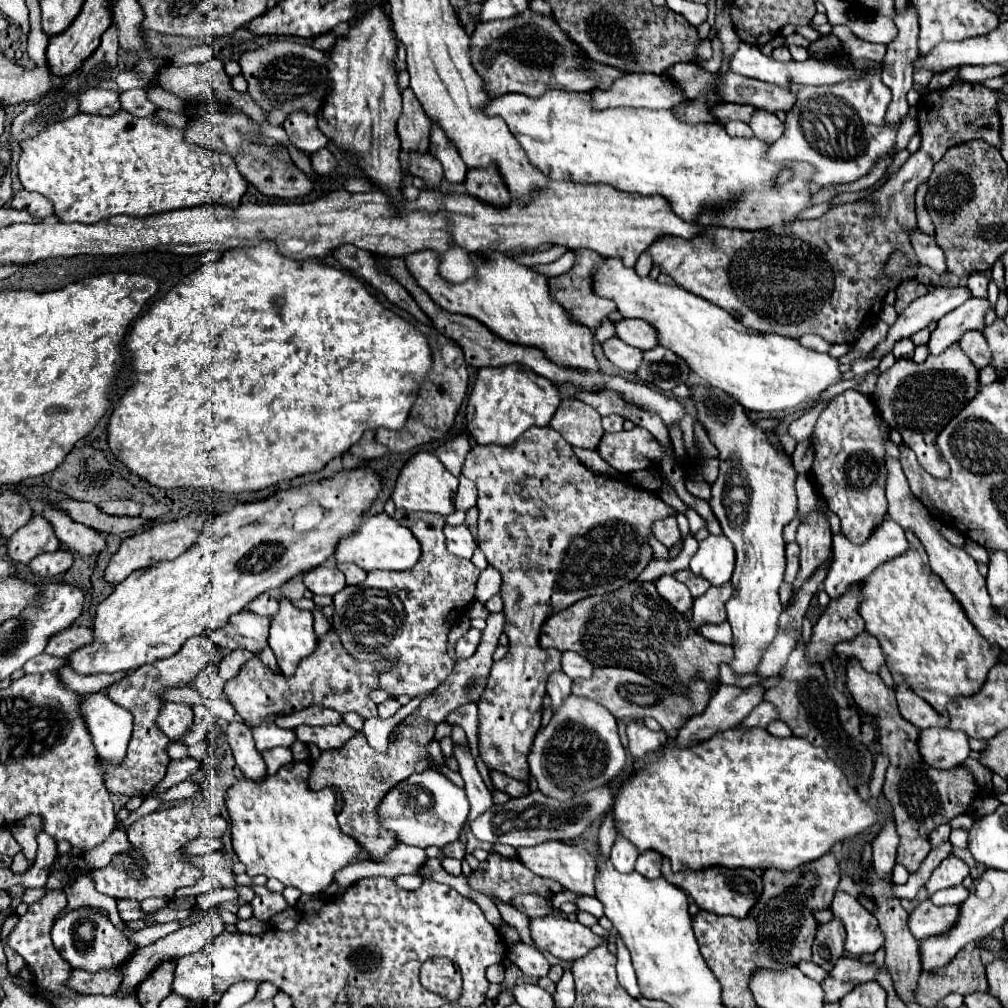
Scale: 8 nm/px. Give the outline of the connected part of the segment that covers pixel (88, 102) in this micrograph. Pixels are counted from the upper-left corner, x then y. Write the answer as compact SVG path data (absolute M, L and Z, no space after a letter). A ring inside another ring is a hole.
M87 90L81 98L81 112L87 114L101 114L101 116L109 116L113 112L117 112L119 106L119 94L111 92L111 90Z

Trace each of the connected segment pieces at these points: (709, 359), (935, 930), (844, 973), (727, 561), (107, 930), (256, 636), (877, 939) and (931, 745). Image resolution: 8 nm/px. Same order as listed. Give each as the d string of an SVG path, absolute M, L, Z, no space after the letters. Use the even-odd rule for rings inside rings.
M607 258L605 268L597 272L595 292L611 298L625 318L641 318L653 324L665 348L681 356L713 388L723 390L751 412L793 410L841 382L839 358L805 348L793 338L749 330L709 300L697 298L679 286L661 286L649 276L641 278L633 268L625 268L621 260Z
M927 900L909 914L909 930L917 940L947 934L959 918L959 906L933 908Z
M841 958L837 960L833 972L829 972L829 980L825 980L825 1000L827 1002L839 1002L841 996L845 996L851 988L855 988L861 982L875 980L881 970L887 970L885 964L877 966L875 962L863 964L859 958Z
M709 534L699 542L697 552L693 554L689 568L693 574L703 576L713 586L721 586L731 580L735 566L735 548L727 536Z
M83 906L83 908L75 908L75 910L65 910L53 924L51 930L51 938L55 948L59 950L59 954L73 966L73 968L85 968L89 972L97 972L97 968L111 968L117 966L121 962L125 962L129 956L133 956L133 952L137 950L137 946L133 942L129 942L113 924L111 920L101 914L95 912L91 906Z
M243 610L239 614L233 614L227 626L207 632L207 636L209 640L213 640L213 644L217 644L217 648L223 650L245 648L251 650L255 656L259 656L259 652L267 646L269 618Z
M837 890L831 904L831 912L845 924L847 952L861 956L865 952L873 954L879 946L883 946L885 938L883 932L877 928L877 918L871 912L867 912L855 896Z
M941 728L923 730L919 748L921 756L925 756L925 760L929 760L935 768L955 768L971 754L969 736L965 736L965 732Z

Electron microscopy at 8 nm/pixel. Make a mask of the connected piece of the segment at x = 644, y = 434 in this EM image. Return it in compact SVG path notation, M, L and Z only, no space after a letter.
M635 426L629 432L623 430L617 434L605 434L597 450L605 462L623 474L643 468L655 470L663 454L661 444L641 426Z

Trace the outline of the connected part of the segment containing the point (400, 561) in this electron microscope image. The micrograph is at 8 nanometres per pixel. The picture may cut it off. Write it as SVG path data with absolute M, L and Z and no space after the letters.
M385 512L365 516L357 532L353 532L353 536L345 536L335 550L337 562L353 562L365 568L367 572L371 570L393 570L393 572L409 570L419 562L419 558L421 558L421 546L417 538L411 534L409 528L401 526L395 518L387 516Z

